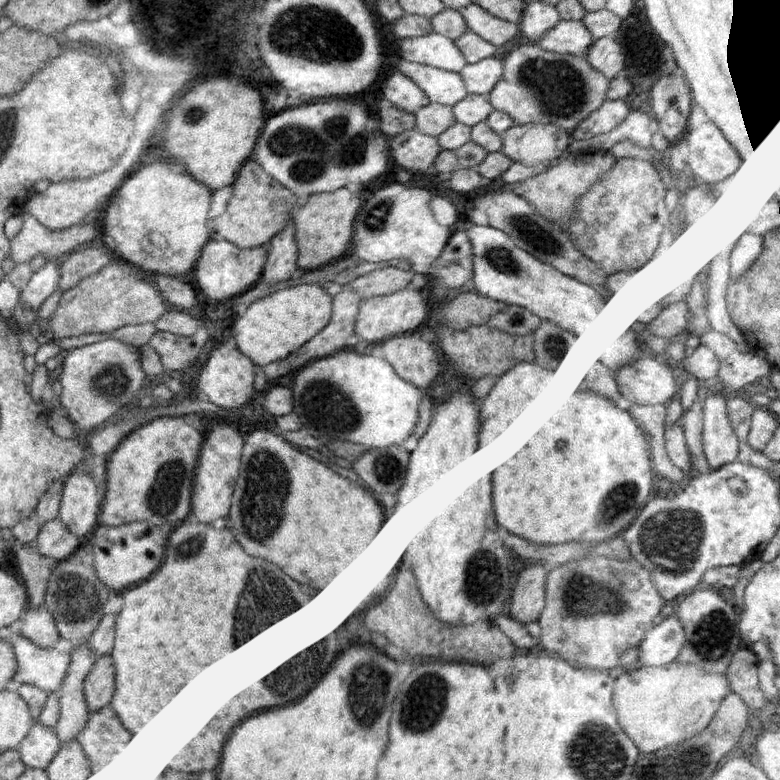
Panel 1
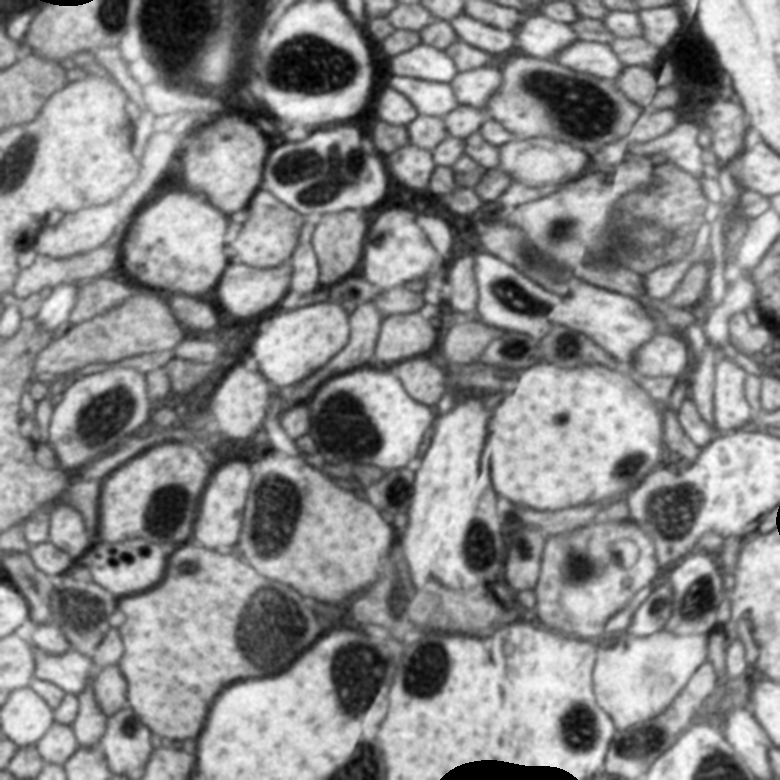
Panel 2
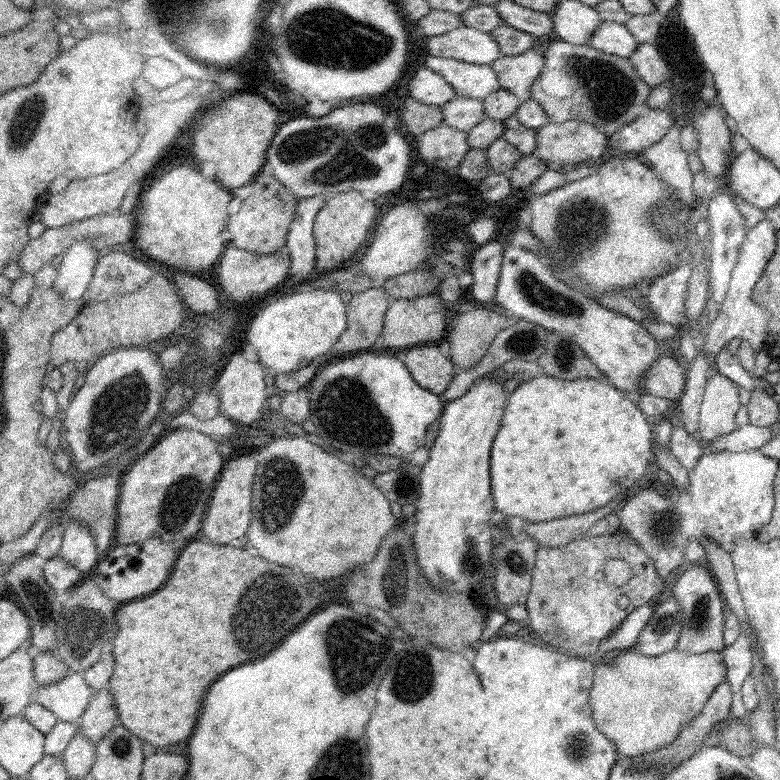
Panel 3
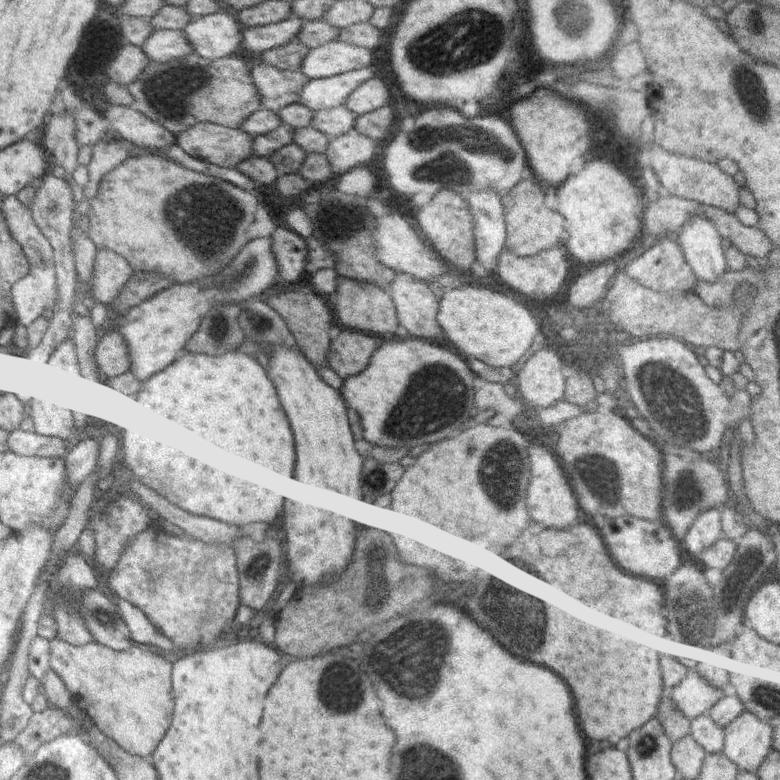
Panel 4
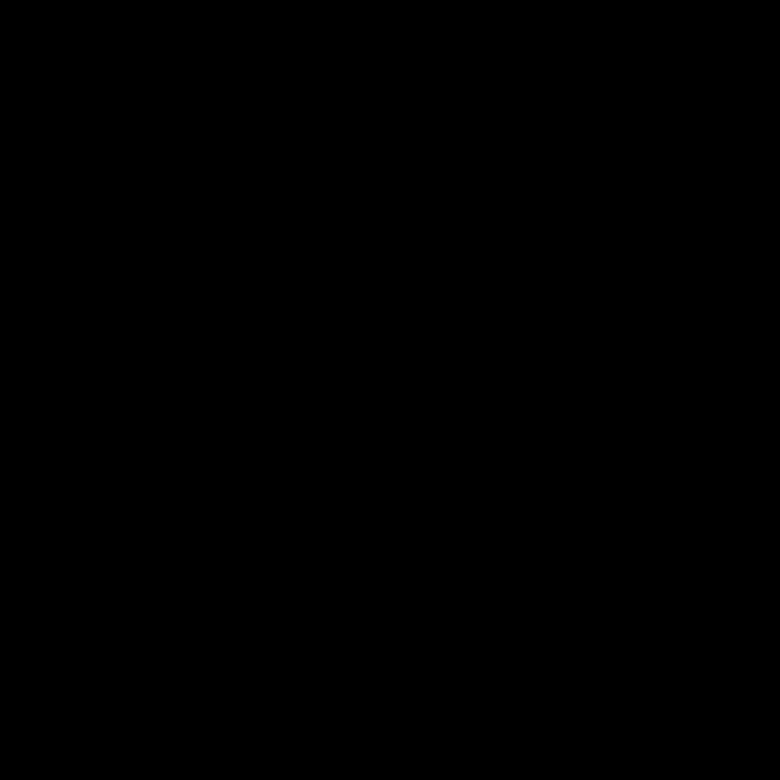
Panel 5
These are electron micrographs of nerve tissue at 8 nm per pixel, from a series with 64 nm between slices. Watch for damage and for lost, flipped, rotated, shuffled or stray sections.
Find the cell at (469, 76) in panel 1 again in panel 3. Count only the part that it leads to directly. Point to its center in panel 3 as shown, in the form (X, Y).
(517, 74)

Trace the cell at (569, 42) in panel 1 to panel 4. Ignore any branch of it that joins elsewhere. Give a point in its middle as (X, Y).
(167, 44)

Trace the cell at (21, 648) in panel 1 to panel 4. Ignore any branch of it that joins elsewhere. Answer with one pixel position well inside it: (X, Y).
(692, 696)

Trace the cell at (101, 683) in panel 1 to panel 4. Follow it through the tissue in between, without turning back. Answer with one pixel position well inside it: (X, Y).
(672, 724)

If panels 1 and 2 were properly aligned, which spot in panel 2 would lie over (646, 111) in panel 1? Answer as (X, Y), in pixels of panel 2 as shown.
(693, 124)

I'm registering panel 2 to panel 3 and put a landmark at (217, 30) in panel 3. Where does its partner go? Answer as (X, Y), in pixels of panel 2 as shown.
(211, 59)

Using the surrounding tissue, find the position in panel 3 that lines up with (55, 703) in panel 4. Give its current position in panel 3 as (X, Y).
(726, 710)

